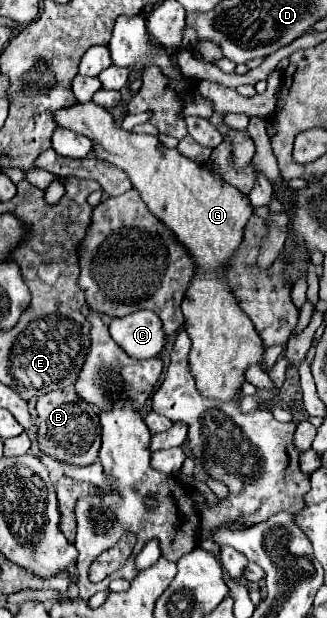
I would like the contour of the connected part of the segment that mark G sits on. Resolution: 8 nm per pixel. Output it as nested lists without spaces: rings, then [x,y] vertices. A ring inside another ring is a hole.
[[[93,101],[59,109],[53,115],[53,121],[61,129],[71,129],[89,137],[97,159],[127,173],[147,209],[173,231],[177,241],[195,261],[197,269],[181,303],[185,331],[193,341],[189,353],[191,373],[203,395],[231,399],[245,379],[243,371],[247,365],[259,363],[265,349],[253,323],[237,305],[237,297],[225,281],[225,265],[229,265],[243,241],[243,227],[253,217],[253,207],[235,187],[225,183],[225,179],[207,165],[199,165],[179,155],[177,149],[167,149],[153,135],[137,135],[121,129],[115,123],[115,117]]]

